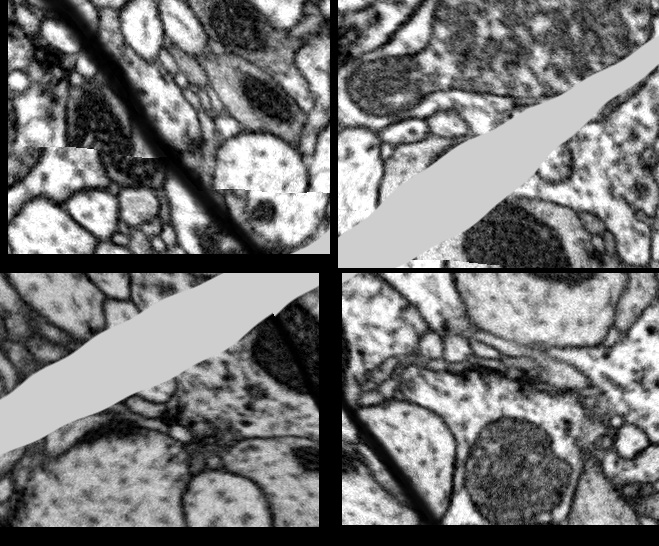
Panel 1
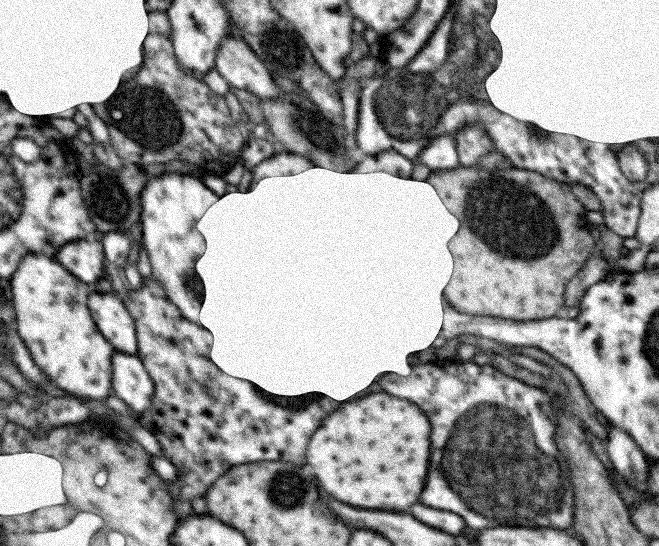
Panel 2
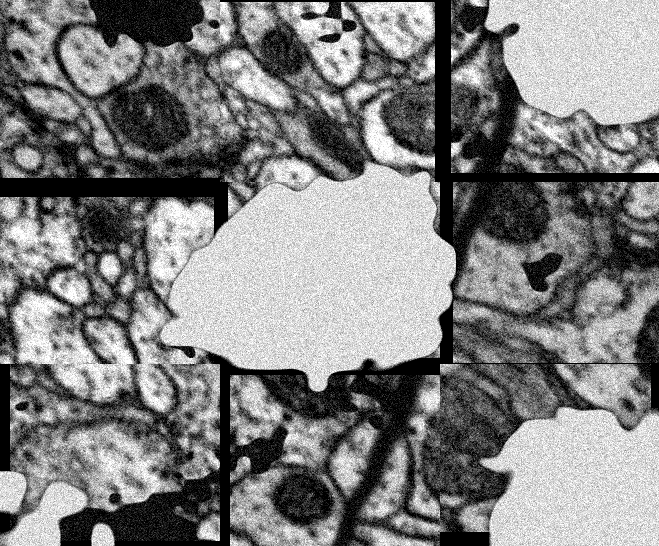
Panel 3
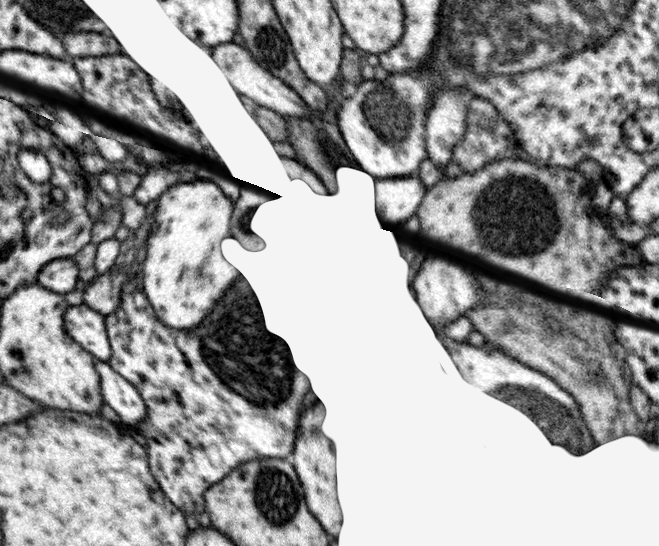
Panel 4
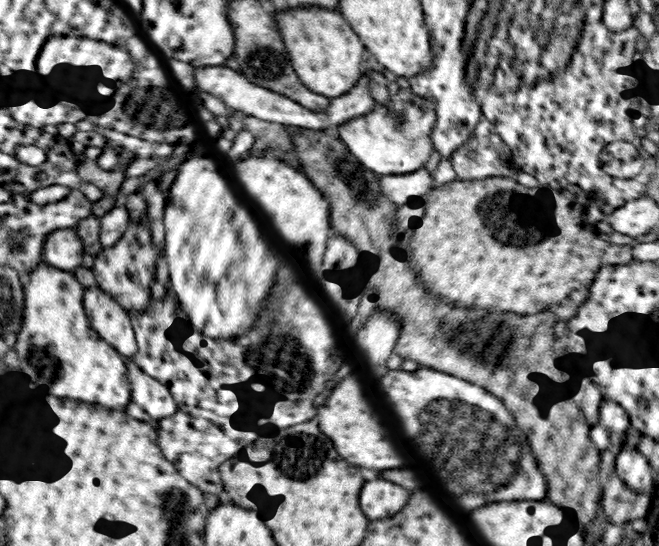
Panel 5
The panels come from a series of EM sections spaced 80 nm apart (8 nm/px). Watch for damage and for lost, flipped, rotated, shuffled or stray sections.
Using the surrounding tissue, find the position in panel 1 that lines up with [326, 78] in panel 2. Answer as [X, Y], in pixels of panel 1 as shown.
[281, 53]

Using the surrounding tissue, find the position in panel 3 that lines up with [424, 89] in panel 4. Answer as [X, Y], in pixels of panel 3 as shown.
[477, 91]

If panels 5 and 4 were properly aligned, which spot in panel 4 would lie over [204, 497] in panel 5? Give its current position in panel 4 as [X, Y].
[188, 525]

